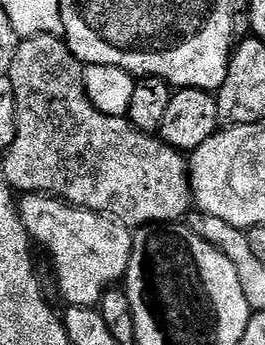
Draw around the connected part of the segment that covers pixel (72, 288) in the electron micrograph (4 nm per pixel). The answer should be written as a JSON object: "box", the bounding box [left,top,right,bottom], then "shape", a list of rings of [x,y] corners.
{"box":[18,194,132,308],"shape":[[[27,194],[18,201],[19,220],[27,228],[27,234],[36,245],[39,244],[51,255],[51,264],[55,267],[55,280],[59,283],[59,292],[63,295],[64,305],[72,308],[95,308],[103,301],[105,293],[112,291],[115,284],[124,279],[129,266],[132,229],[116,224],[107,216],[90,212],[84,208],[75,208],[72,204],[46,194]]]}

